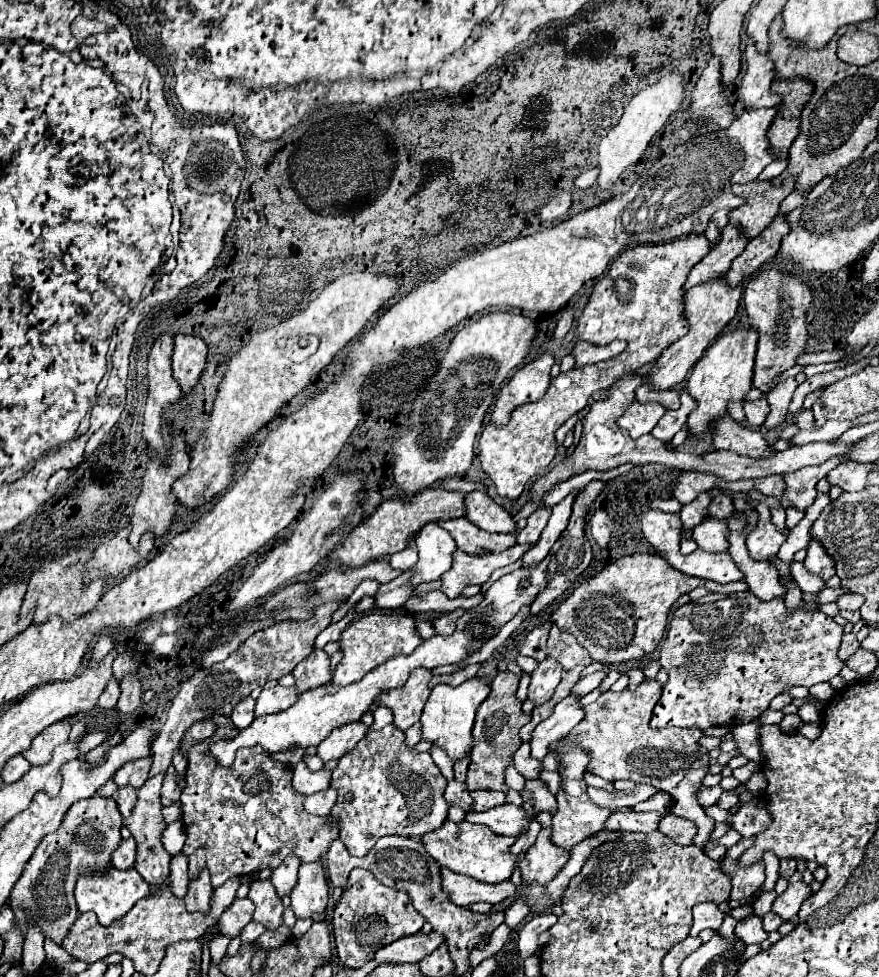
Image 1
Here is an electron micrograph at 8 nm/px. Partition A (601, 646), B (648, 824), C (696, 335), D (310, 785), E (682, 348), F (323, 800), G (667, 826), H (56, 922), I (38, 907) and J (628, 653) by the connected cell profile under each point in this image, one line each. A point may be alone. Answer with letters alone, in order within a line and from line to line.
A J
B
C E
D
F
G
H I

